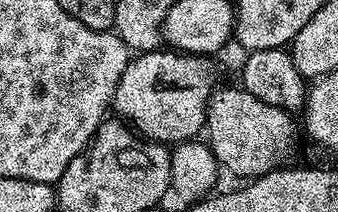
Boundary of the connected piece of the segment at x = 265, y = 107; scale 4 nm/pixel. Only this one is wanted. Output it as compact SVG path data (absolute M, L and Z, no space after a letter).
M219 86L206 106L204 135L219 168L226 170L227 167L234 175L257 177L278 170L289 160L286 158L294 151L294 118L283 107L252 97L241 86Z

